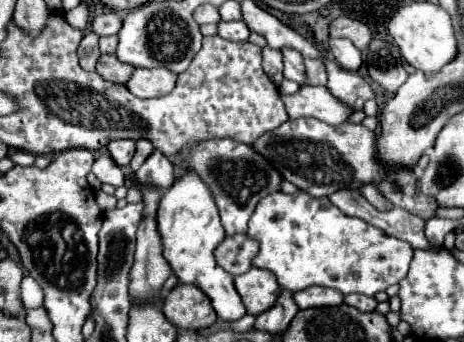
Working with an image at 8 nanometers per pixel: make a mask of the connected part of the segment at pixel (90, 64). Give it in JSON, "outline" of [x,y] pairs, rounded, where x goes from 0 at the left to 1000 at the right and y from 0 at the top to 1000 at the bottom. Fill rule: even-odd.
{"outline":[[[192,91],[179,120],[170,126],[170,184],[183,208],[205,208],[205,184],[218,167],[213,149],[213,102]]]}

